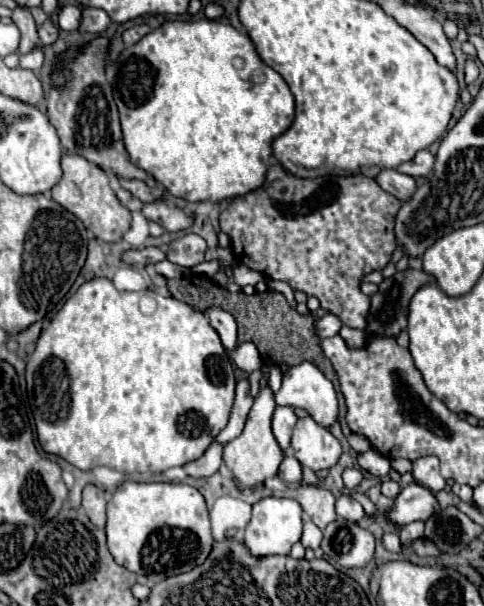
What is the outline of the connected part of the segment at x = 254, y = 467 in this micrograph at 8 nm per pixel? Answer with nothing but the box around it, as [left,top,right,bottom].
[224,387,284,489]

